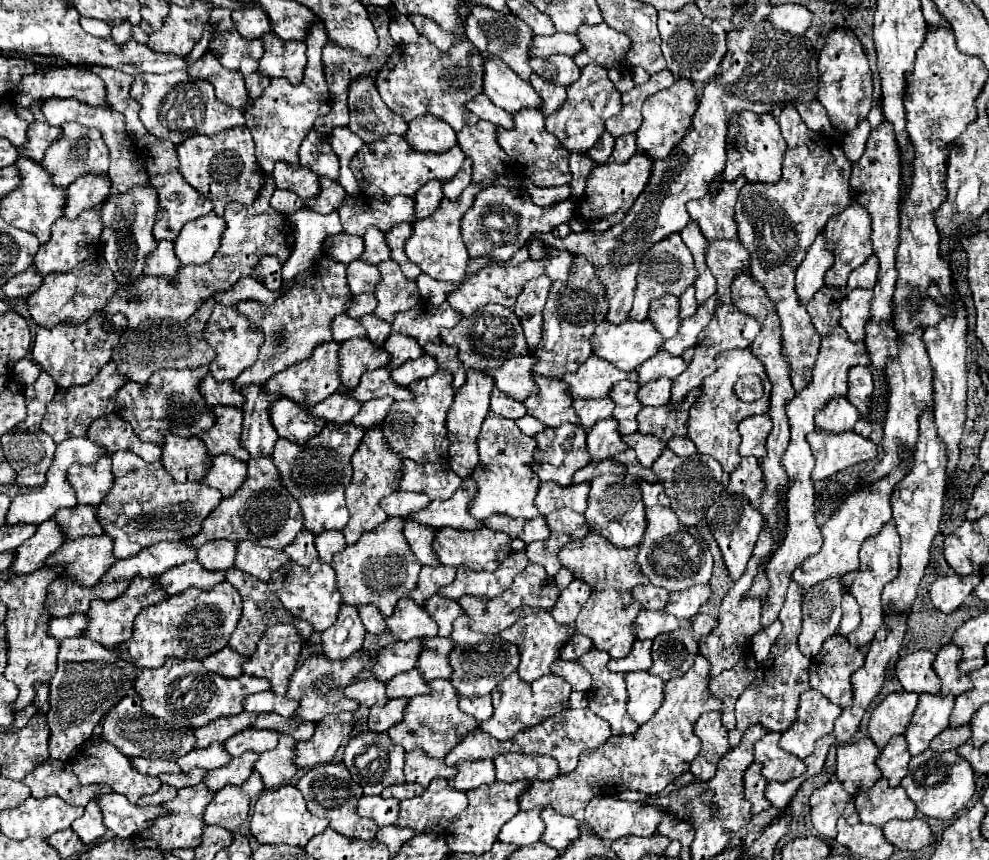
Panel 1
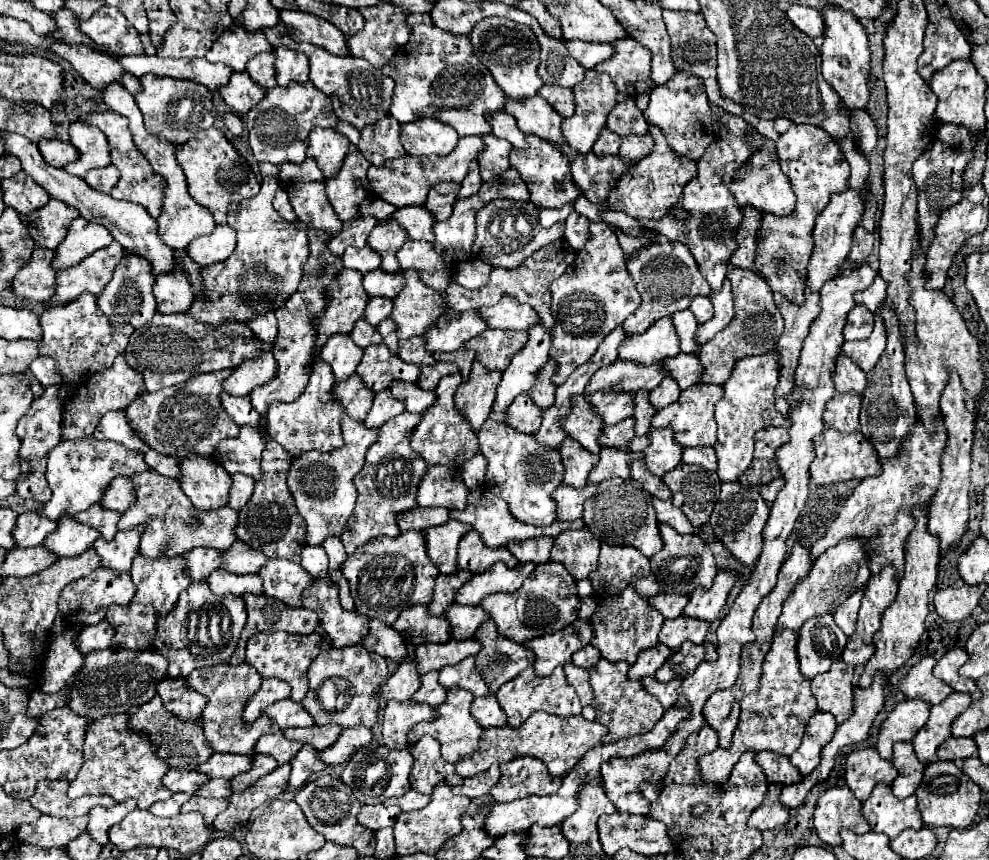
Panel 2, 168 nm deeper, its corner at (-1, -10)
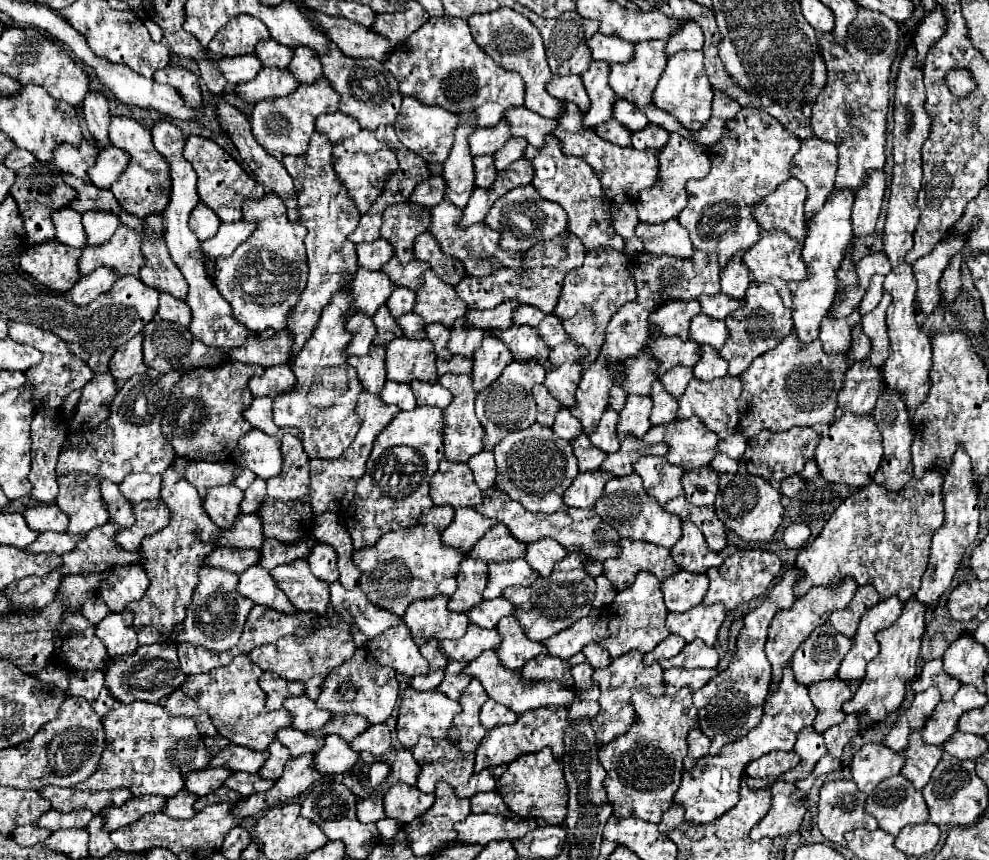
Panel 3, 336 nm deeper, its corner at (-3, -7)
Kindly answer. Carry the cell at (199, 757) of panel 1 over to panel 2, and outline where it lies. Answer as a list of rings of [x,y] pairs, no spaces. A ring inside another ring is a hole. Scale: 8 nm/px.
[[[213,754],[207,762],[199,764],[197,772],[203,772],[211,778],[231,778],[251,768],[251,758],[243,754]]]

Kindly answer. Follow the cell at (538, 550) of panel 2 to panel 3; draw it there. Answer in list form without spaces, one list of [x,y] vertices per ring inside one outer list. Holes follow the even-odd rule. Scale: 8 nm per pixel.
[[[545,539],[545,541],[535,541],[527,545],[527,555],[525,561],[541,573],[541,577],[549,577],[553,571],[553,565],[557,561],[561,561],[567,555],[567,549],[563,545],[559,545],[553,539]]]

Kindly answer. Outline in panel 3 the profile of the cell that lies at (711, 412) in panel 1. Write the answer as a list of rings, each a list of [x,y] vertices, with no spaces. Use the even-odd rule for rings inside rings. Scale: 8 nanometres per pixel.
[[[791,331],[787,341],[781,341],[777,349],[763,353],[741,375],[745,393],[741,393],[741,419],[739,429],[751,439],[761,429],[787,431],[795,425],[813,427],[817,423],[831,423],[837,409],[837,393],[843,387],[845,371],[849,369],[847,357],[839,353],[825,353],[819,339],[807,347],[799,347],[797,333]]]

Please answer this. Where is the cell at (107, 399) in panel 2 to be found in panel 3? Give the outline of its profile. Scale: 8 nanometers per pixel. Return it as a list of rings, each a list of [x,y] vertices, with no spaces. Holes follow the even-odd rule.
[[[143,333],[117,347],[115,355],[111,357],[109,369],[113,369],[117,389],[121,389],[121,385],[135,373],[147,371],[147,365],[143,363]]]

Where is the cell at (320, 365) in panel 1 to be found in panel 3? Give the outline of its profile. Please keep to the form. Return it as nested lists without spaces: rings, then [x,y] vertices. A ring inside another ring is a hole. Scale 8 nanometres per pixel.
[[[359,311],[347,321],[347,329],[353,333],[353,341],[349,343],[347,353],[349,355],[365,355],[377,335],[377,327],[375,327],[373,319]]]

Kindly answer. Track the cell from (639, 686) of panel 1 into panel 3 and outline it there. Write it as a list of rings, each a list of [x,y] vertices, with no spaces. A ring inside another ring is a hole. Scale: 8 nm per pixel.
[[[669,669],[665,671],[665,695],[675,695],[681,687],[701,689],[717,669]]]

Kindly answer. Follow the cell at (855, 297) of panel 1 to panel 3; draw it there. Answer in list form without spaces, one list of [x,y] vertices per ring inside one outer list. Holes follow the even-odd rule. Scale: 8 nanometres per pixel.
[[[853,327],[853,333],[851,333],[851,347],[849,347],[849,363],[857,363],[857,361],[863,361],[867,359],[871,353],[871,345],[869,345],[869,337],[865,337],[857,327]]]

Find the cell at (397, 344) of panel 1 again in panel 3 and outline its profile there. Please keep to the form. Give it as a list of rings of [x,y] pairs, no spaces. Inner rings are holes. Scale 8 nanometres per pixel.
[[[431,323],[427,325],[427,337],[435,343],[435,351],[437,351],[437,357],[443,357],[443,359],[449,359],[451,353],[449,353],[449,347],[447,347],[447,341],[449,341],[449,327],[441,325],[441,323]]]

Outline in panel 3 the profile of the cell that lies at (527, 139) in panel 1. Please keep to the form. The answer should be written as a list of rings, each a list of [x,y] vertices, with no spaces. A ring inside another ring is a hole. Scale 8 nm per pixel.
[[[547,137],[547,143],[543,149],[535,149],[529,145],[525,149],[523,157],[527,161],[531,161],[531,165],[535,169],[533,185],[539,191],[539,195],[549,201],[559,203],[567,211],[569,231],[575,233],[589,251],[607,245],[609,239],[615,237],[615,229],[611,223],[613,203],[609,199],[605,199],[601,181],[595,175],[595,171],[589,169],[589,163],[585,163],[581,157],[565,155],[561,151],[561,141],[553,139],[553,137]]]

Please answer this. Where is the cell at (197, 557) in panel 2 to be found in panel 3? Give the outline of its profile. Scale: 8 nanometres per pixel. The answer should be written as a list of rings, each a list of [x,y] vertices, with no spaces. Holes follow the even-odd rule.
[[[217,547],[207,559],[205,565],[227,569],[233,573],[243,573],[245,569],[257,565],[261,553],[257,549],[235,549],[235,547]]]

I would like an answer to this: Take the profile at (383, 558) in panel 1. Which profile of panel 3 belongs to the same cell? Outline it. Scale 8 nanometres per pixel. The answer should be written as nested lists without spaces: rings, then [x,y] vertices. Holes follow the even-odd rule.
[[[417,525],[413,529],[385,533],[373,549],[353,553],[355,565],[363,571],[359,585],[369,601],[397,615],[405,615],[407,607],[417,599],[429,599],[437,593],[451,597],[457,589],[457,573],[465,557],[467,555],[461,549],[445,545],[441,541],[441,531],[433,529],[433,525]]]

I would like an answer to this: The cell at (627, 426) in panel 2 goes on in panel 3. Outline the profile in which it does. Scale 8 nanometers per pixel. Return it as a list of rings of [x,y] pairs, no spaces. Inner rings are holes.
[[[629,395],[625,409],[619,415],[619,425],[617,433],[633,433],[635,437],[643,437],[651,423],[649,423],[649,413],[653,409],[653,399],[649,395]]]

